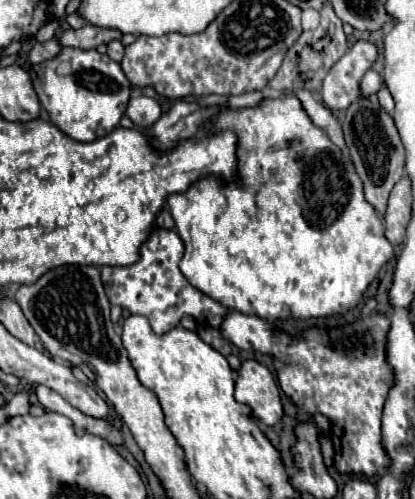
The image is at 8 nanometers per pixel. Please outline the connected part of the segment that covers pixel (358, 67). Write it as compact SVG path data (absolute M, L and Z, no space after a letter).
M356 41L352 49L328 71L322 85L322 101L328 109L348 109L362 97L360 81L376 61L376 45Z

